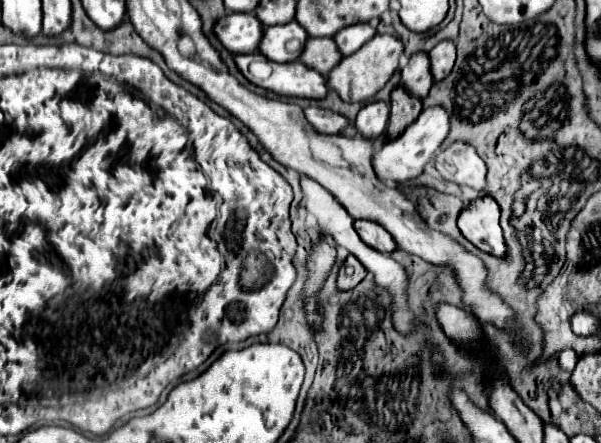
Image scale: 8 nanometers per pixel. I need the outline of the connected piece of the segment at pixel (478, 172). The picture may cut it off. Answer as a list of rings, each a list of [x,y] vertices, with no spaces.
[[[455,141],[447,149],[439,151],[435,157],[435,169],[445,181],[467,185],[477,191],[485,189],[485,161],[477,155],[475,147],[465,141]]]

